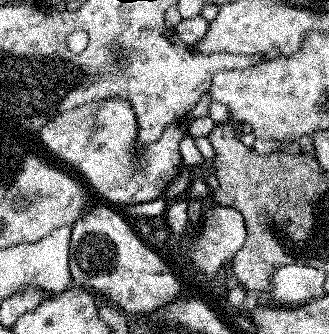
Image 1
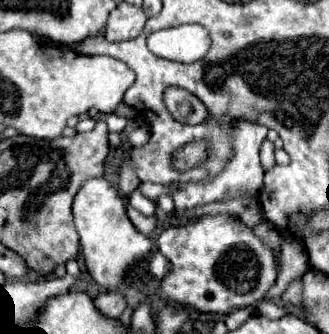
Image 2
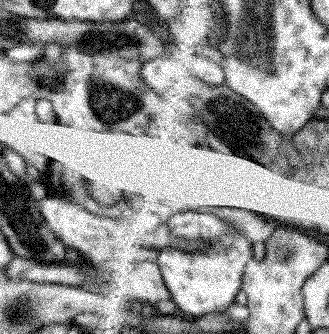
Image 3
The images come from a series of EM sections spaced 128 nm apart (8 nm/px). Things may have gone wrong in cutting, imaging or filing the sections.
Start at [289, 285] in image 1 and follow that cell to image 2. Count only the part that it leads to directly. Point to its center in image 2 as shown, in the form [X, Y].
[5, 260]

